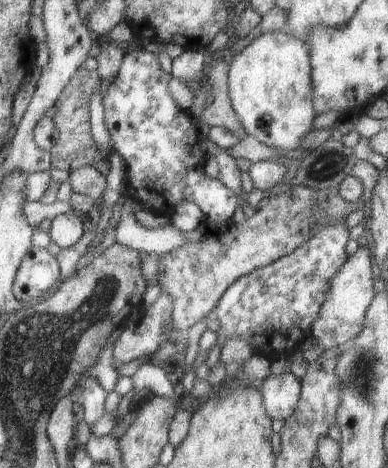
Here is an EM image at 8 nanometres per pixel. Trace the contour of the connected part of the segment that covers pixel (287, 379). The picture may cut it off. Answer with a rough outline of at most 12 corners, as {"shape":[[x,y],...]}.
{"shape":[[292,373],[271,375],[258,389],[263,409],[285,422],[301,384]]}

